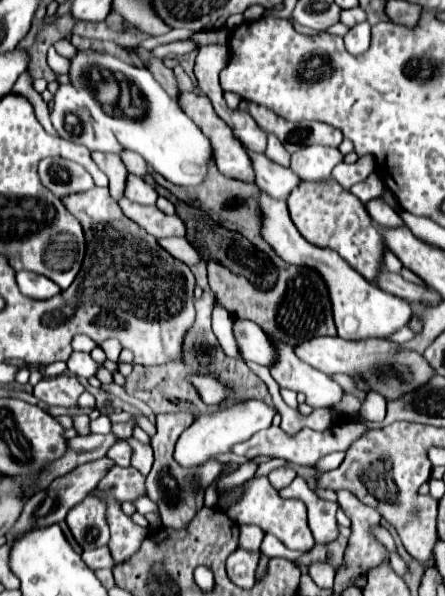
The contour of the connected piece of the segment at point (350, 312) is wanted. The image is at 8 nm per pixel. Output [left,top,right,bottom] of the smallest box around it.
[262,193,414,341]

